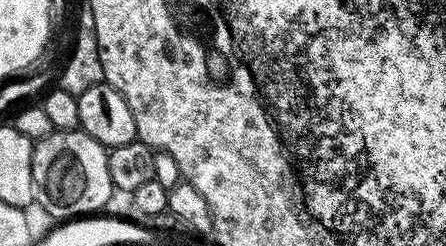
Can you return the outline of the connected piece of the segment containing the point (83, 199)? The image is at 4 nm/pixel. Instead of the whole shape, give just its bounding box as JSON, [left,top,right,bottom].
[32,128,114,220]

